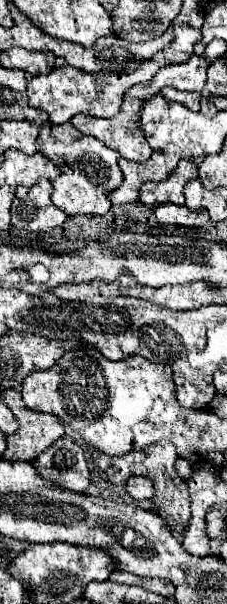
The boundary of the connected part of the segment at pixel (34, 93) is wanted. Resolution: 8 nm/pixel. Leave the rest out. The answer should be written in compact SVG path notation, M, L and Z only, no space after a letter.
M175 28L175 40L171 42L169 48L161 50L159 54L155 54L151 60L147 60L145 64L141 64L137 70L133 72L125 72L125 74L111 74L111 72L97 72L97 74L89 74L83 72L81 68L75 66L61 66L61 68L53 68L49 74L43 76L33 76L27 82L27 96L29 96L29 106L33 108L41 108L49 114L49 120L53 124L63 124L67 120L71 120L75 114L89 114L89 116L99 116L99 118L113 118L123 102L123 94L139 84L139 82L149 82L157 70L161 66L167 64L181 64L187 62L193 56L193 44L201 40L201 32L193 30L193 28Z

